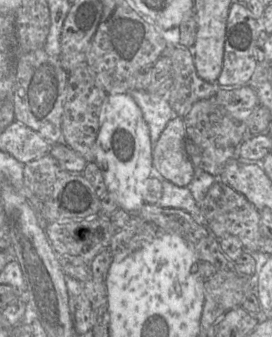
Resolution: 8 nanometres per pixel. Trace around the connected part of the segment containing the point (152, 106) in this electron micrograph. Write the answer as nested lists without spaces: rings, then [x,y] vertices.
[[[130,90],[129,93],[140,107],[146,121],[152,146],[157,143],[168,122],[178,117],[169,99],[152,95],[146,90]]]

